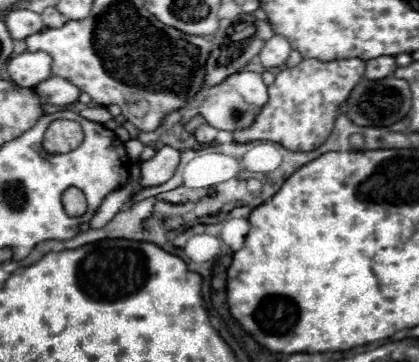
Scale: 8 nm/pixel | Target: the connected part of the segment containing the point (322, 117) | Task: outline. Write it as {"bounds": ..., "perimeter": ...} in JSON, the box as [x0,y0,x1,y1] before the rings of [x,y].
{"bounds":[234,58,366,152],"perimeter":[[[308,58],[294,68],[280,70],[274,84],[268,88],[270,100],[256,118],[256,124],[252,124],[252,128],[246,128],[244,132],[234,132],[234,140],[236,142],[270,140],[282,144],[292,152],[316,150],[328,140],[334,128],[336,112],[340,104],[346,102],[352,88],[364,76],[364,66],[366,66],[364,60],[360,58],[332,62]]]}

